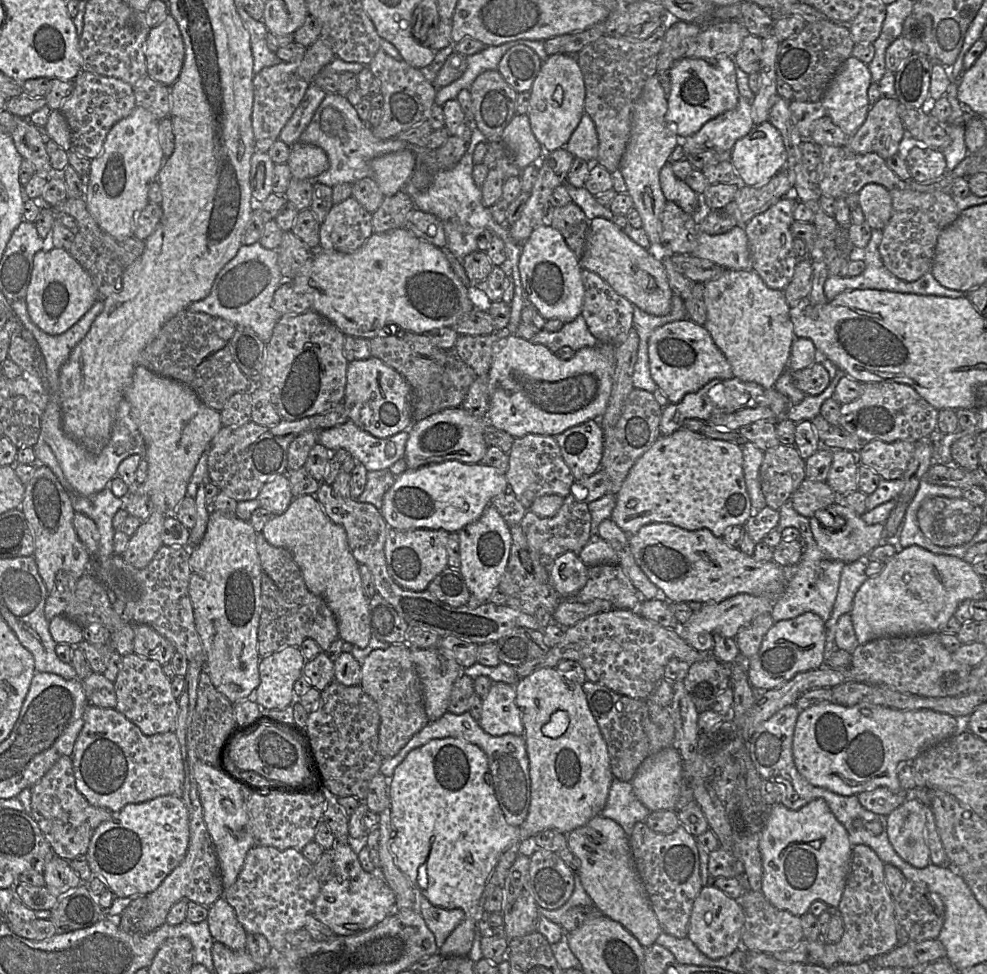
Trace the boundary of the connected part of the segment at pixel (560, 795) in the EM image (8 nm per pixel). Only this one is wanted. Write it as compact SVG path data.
M556 667L541 668L519 679L515 685L515 690L515 701L521 710L524 739L529 759L531 801L526 820L519 826L519 840L509 845L501 853L496 866L485 884L481 903L496 887L503 886L505 877L519 854L522 853L530 857L533 850L536 849L531 844L535 835L548 829L568 834L574 829L586 825L593 817L601 815L614 779L606 741L590 710L581 684L567 679Z

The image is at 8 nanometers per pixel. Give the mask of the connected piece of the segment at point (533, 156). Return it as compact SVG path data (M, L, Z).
M516 114L504 129L501 141L520 169L534 163L544 153L531 130L528 114Z

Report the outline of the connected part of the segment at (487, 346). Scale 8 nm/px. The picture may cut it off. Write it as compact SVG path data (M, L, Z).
M495 330L489 335L459 335L454 351L477 376L488 374L494 355L494 344L508 335L510 334L506 330Z

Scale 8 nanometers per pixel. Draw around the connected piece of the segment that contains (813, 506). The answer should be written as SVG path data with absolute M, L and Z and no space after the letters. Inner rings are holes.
M805 479L790 498L792 506L797 513L811 518L818 510L840 500L826 481L813 481Z

